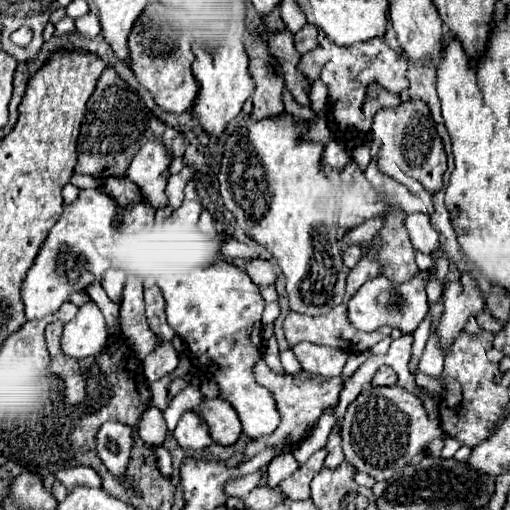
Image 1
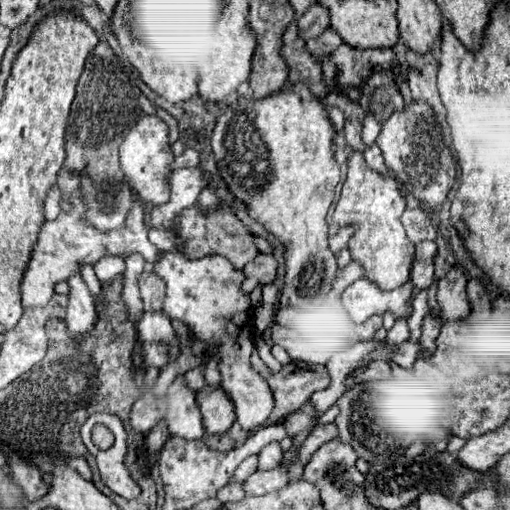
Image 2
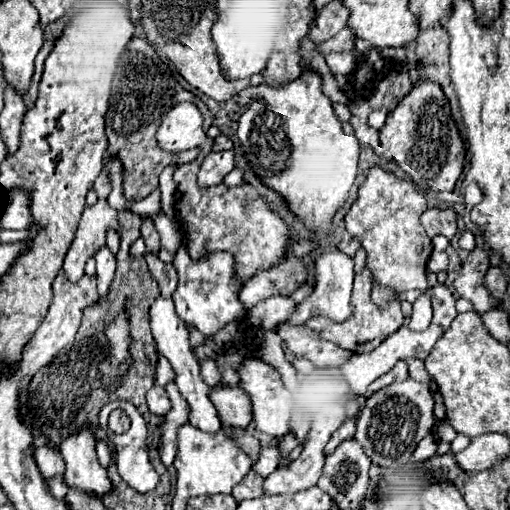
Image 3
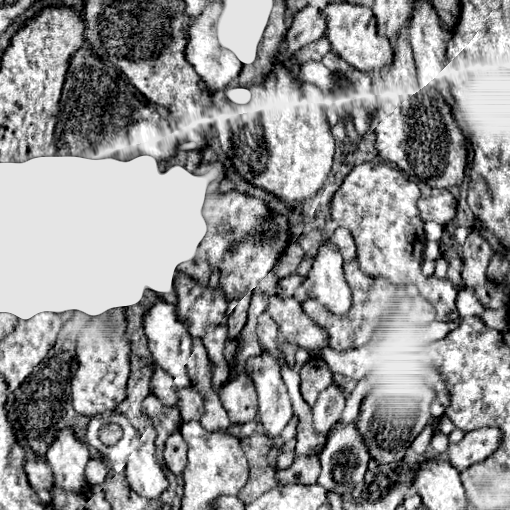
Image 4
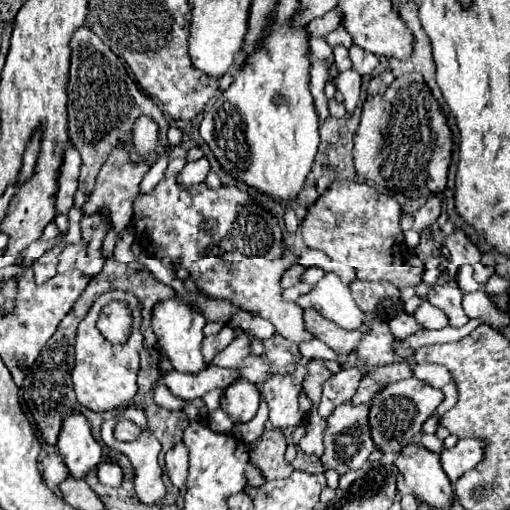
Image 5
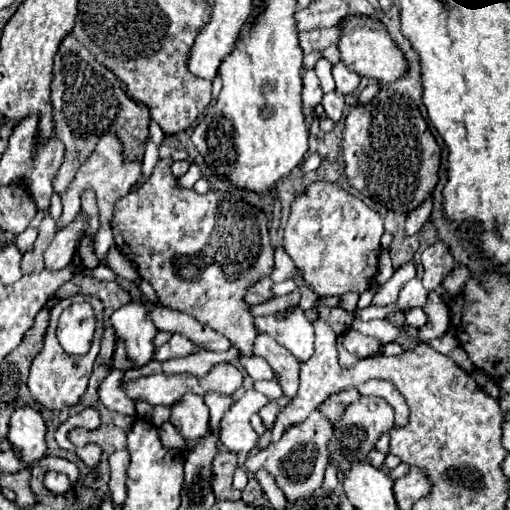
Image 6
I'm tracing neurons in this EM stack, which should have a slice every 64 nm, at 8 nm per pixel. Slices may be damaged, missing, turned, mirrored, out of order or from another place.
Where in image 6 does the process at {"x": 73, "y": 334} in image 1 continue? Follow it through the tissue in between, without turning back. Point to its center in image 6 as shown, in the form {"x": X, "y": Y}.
{"x": 63, "y": 247}

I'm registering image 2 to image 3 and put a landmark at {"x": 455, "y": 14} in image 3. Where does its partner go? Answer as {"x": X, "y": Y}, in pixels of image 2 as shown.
{"x": 438, "y": 25}

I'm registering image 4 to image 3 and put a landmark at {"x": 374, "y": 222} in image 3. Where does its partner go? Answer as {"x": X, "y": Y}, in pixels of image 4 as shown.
{"x": 364, "y": 208}

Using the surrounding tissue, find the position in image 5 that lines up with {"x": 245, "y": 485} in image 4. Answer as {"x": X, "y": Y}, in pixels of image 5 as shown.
{"x": 249, "y": 480}

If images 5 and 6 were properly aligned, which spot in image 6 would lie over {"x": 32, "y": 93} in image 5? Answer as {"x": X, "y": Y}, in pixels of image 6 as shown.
{"x": 18, "y": 102}

